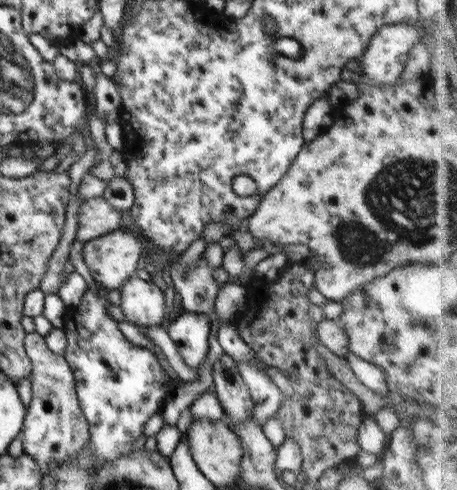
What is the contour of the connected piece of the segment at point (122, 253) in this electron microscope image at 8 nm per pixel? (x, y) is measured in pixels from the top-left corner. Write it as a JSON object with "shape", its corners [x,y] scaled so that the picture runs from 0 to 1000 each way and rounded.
{"shape":[[[284,463],[271,469],[258,465],[184,498],[179,524],[184,524],[184,537],[199,551],[208,576],[243,592],[263,588],[280,567],[298,561],[302,535],[311,533],[309,524],[322,506],[315,486],[298,478]]]}

